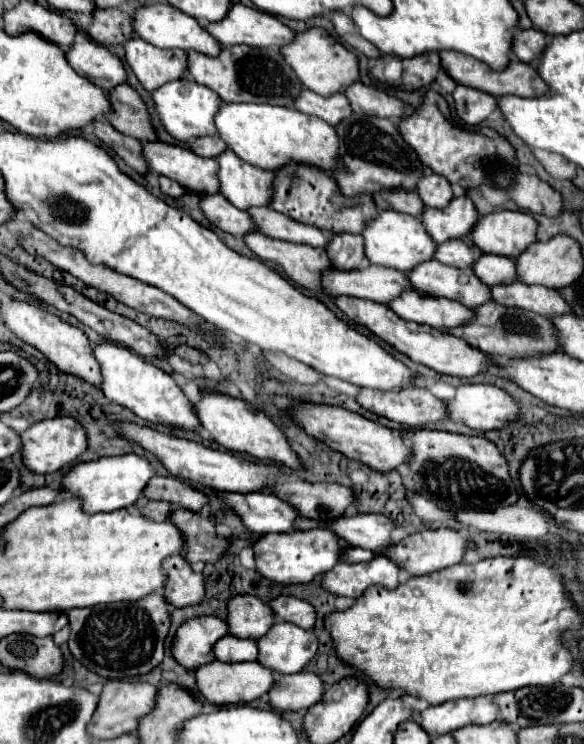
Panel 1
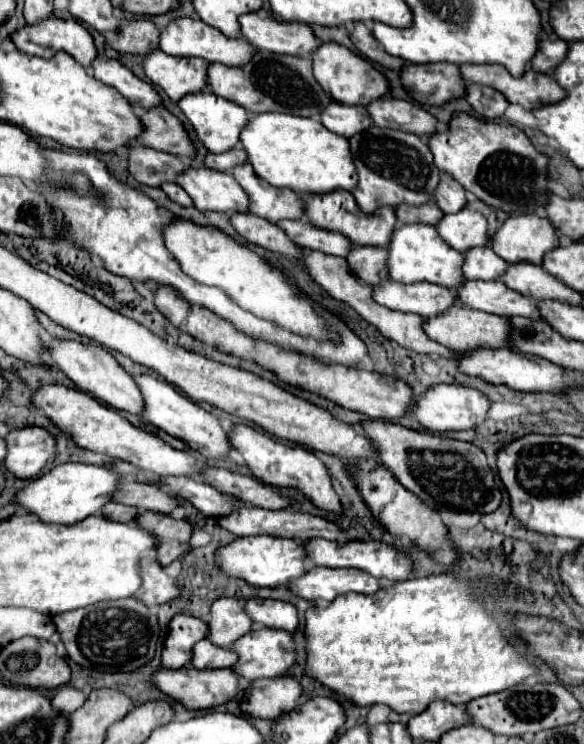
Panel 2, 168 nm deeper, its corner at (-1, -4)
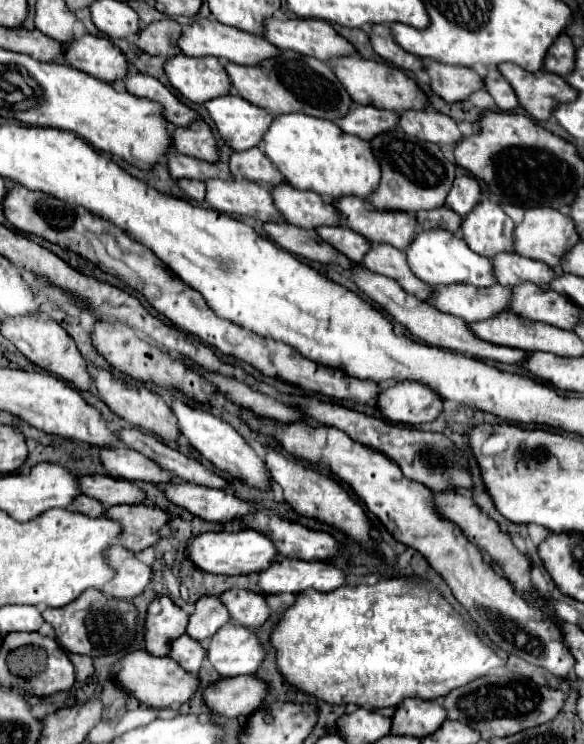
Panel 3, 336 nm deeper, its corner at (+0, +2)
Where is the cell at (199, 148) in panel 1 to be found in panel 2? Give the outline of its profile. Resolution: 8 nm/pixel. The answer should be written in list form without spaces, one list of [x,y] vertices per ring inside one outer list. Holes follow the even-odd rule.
[[[242,146],[230,150],[230,152],[224,152],[224,154],[208,154],[206,156],[206,166],[220,170],[220,172],[230,172],[236,166],[246,164],[246,162],[248,162],[248,154],[242,150]]]

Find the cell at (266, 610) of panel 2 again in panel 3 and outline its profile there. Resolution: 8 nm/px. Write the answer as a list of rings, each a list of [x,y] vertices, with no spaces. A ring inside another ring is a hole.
[[[227,590],[219,598],[227,606],[231,620],[251,630],[261,628],[271,614],[265,596],[251,590]]]

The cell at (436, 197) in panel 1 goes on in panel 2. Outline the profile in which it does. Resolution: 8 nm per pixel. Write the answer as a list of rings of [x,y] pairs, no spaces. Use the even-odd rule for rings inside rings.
[[[442,174],[442,184],[434,196],[444,214],[456,214],[466,204],[466,190],[454,178],[450,178],[450,174]]]

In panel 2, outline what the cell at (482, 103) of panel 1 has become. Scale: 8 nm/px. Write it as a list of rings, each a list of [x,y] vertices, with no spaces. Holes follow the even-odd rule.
[[[468,84],[466,100],[486,120],[500,118],[504,114],[504,110],[510,106],[510,102],[498,90],[490,88],[490,86],[480,86],[480,84]]]

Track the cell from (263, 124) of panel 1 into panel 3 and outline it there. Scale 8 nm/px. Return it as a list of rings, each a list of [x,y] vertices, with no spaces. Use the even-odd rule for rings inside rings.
[[[279,114],[273,118],[269,130],[263,134],[259,148],[277,166],[287,184],[299,190],[313,190],[321,196],[359,196],[367,198],[377,188],[381,178],[379,162],[371,146],[351,134],[345,134],[329,120],[313,118],[309,114]]]

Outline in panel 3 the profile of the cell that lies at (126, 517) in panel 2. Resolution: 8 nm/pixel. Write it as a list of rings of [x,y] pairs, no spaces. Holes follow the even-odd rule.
[[[81,494],[73,506],[75,506],[75,510],[79,510],[79,512],[83,512],[83,514],[89,514],[89,516],[93,516],[93,518],[105,516],[103,504],[101,504],[99,500],[91,498],[91,496],[85,496],[85,494]]]

